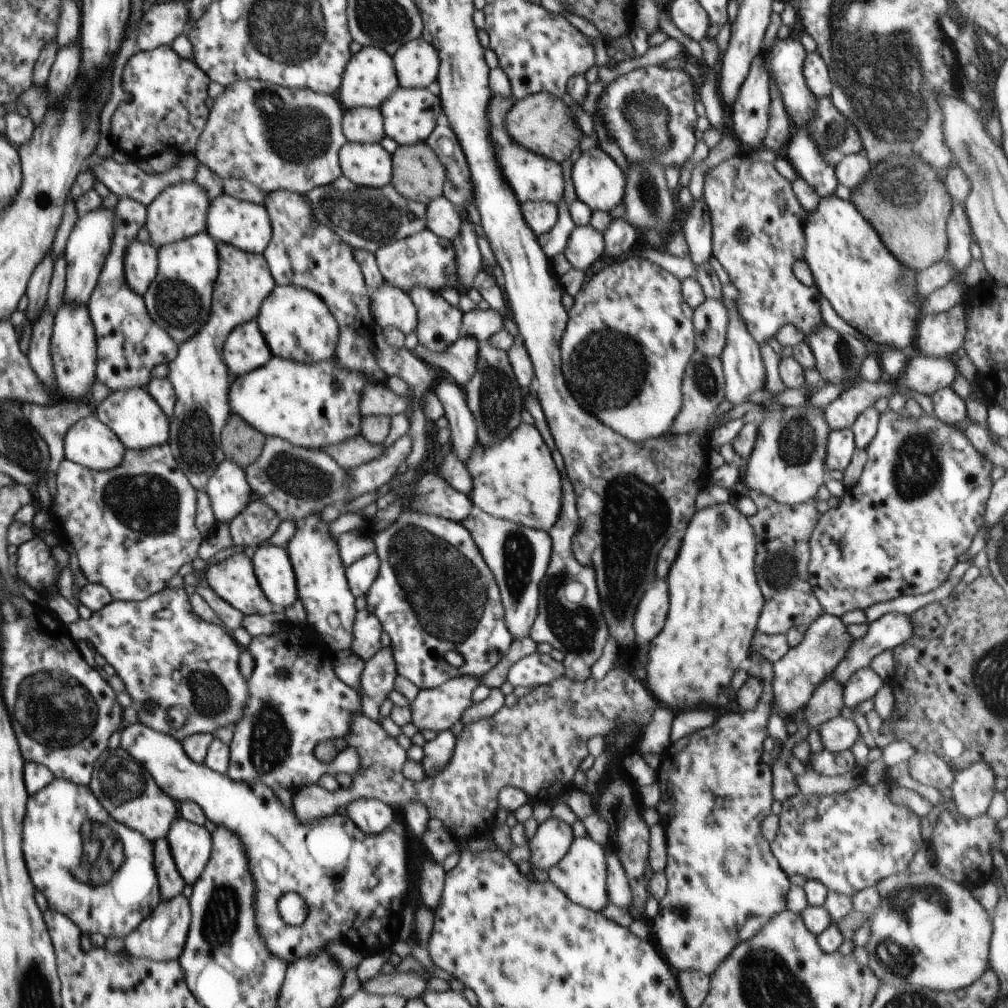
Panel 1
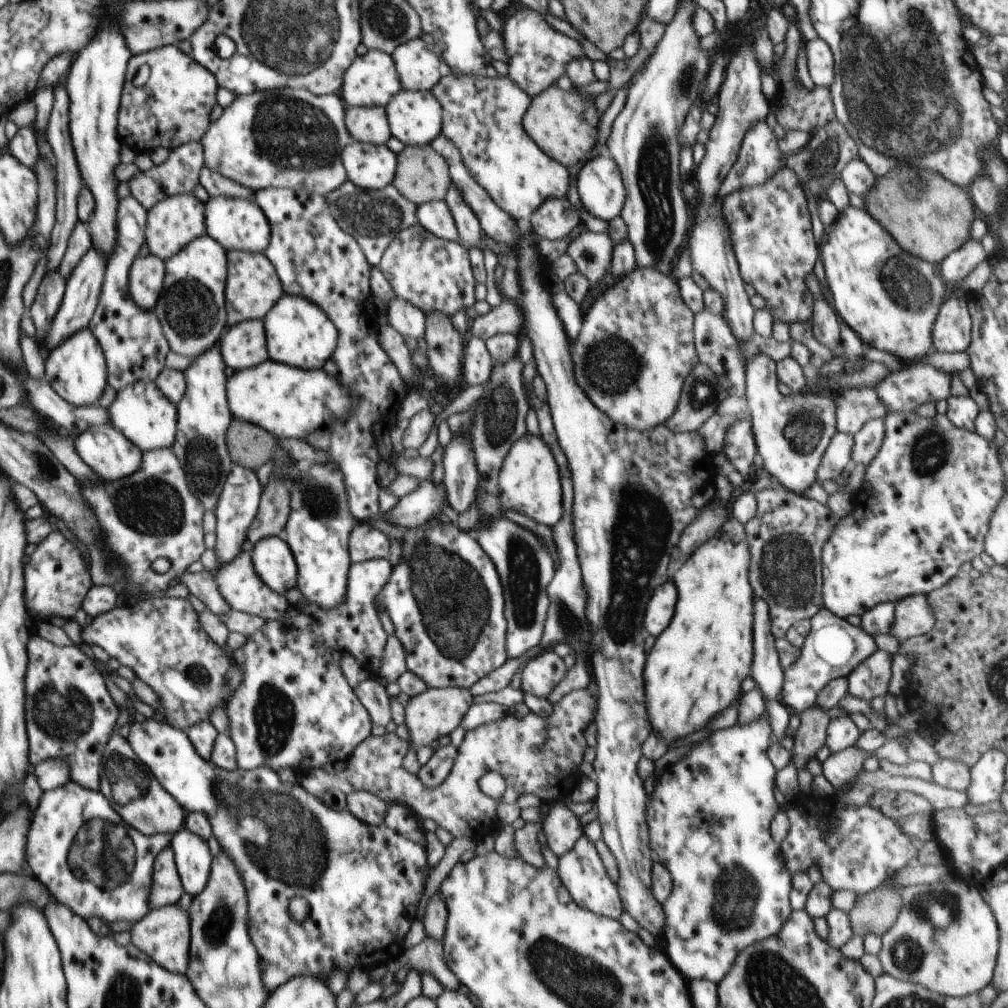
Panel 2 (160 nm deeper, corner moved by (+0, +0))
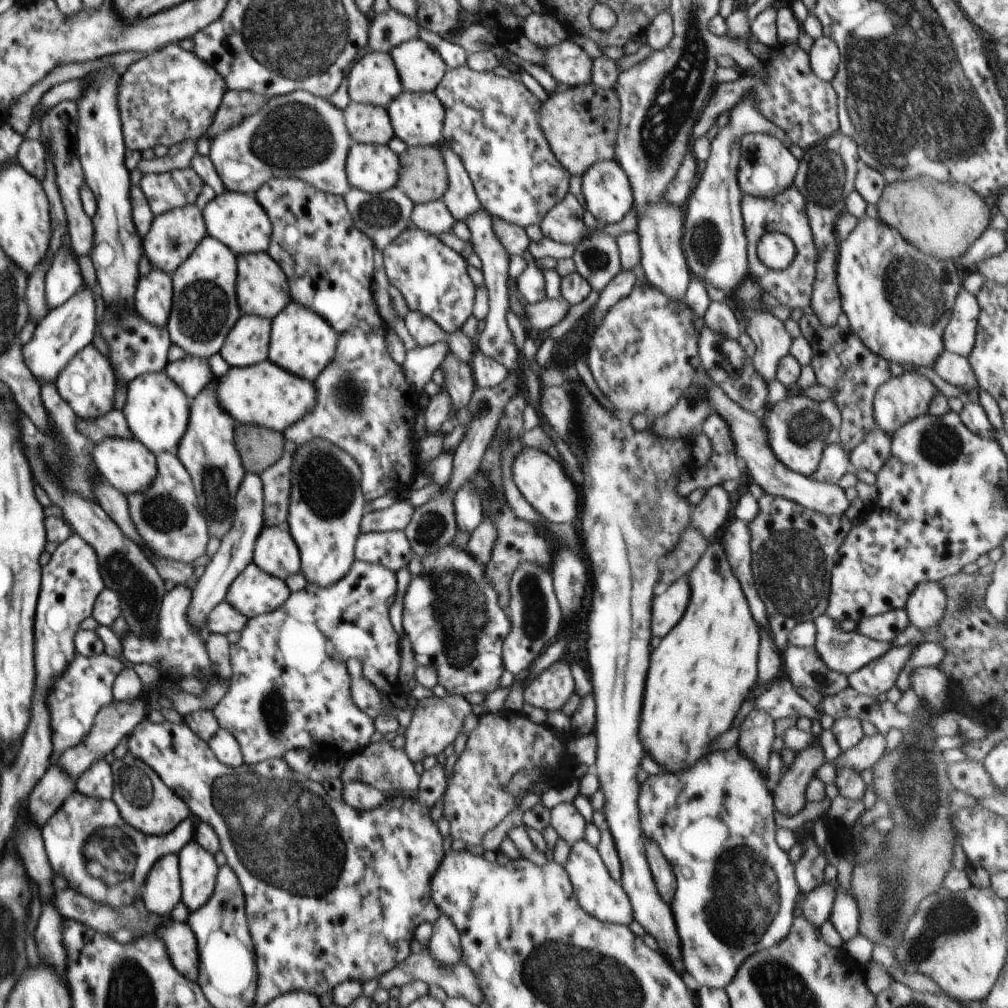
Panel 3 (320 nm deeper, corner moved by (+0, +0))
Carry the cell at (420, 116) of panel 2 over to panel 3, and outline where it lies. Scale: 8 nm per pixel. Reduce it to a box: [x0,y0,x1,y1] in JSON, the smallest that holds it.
[387,91,445,147]

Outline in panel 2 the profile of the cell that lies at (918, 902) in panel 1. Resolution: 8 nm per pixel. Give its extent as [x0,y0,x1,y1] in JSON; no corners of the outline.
[878,880,1000,997]

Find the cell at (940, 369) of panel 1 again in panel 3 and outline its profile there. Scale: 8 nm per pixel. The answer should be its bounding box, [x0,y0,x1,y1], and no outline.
[873,371,937,436]

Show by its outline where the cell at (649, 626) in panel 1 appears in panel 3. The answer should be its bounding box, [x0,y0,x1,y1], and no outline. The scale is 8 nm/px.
[651,578,690,638]

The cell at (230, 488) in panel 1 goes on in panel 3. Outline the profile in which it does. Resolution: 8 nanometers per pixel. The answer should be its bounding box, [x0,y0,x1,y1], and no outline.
[188,472,265,631]

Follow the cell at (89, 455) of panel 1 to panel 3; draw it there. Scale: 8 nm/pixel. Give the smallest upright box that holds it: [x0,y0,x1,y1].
[93,438,156,495]

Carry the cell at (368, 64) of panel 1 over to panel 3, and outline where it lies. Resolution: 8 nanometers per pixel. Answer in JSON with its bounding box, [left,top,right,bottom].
[348,51,402,108]

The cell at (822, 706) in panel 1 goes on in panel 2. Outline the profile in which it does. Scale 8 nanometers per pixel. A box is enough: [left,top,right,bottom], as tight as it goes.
[791,706,828,769]

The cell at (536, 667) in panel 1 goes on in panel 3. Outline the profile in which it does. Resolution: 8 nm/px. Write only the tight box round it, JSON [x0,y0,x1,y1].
[523,661,574,710]

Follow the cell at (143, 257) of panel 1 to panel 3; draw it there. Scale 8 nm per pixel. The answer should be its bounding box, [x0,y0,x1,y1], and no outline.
[133,268,173,327]

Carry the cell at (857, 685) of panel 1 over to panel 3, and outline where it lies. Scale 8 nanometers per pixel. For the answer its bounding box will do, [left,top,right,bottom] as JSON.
[848,643,919,697]

